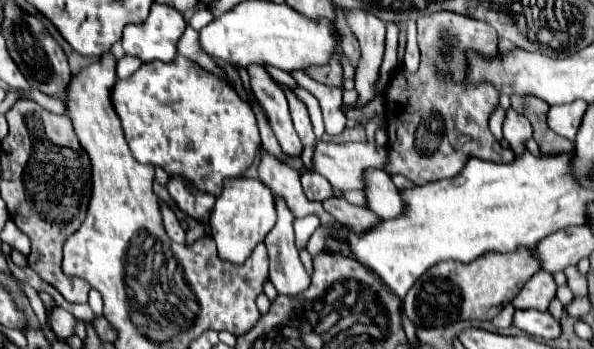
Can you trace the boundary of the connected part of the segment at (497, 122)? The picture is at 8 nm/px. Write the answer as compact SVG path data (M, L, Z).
M498 105L490 116L489 128L496 140L503 139L502 124L505 118L506 111Z

